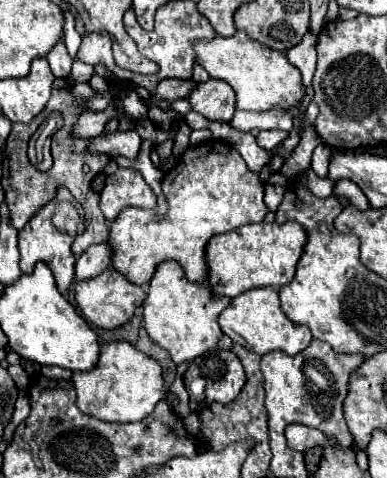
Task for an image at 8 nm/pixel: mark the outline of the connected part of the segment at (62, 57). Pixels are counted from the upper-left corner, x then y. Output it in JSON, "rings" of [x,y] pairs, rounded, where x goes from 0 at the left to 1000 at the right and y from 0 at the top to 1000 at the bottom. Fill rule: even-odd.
{"rings":[[[152,86],[121,115],[121,128],[132,136],[132,149],[142,161],[163,161],[173,165],[178,153],[183,153],[183,119],[173,115],[173,103],[168,103],[168,90]]]}

